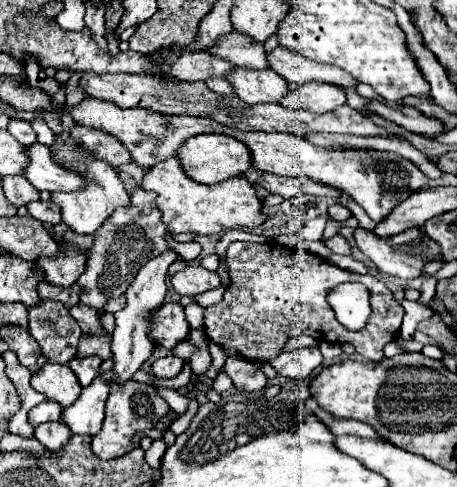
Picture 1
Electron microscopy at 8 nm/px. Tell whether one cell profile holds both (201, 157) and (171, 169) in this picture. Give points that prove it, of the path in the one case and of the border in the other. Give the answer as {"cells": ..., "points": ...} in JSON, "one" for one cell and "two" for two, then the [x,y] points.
{"cells":"two","points":[[178,157],[178,160],[180,160],[184,167],[184,172],[196,182],[200,182],[200,184],[216,185],[224,182],[224,180],[244,175]]}

